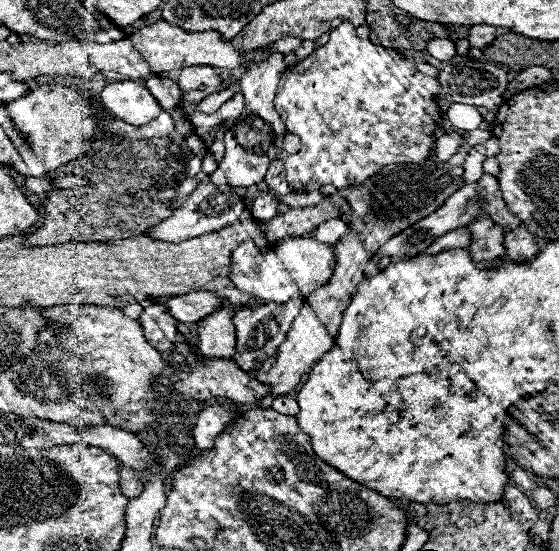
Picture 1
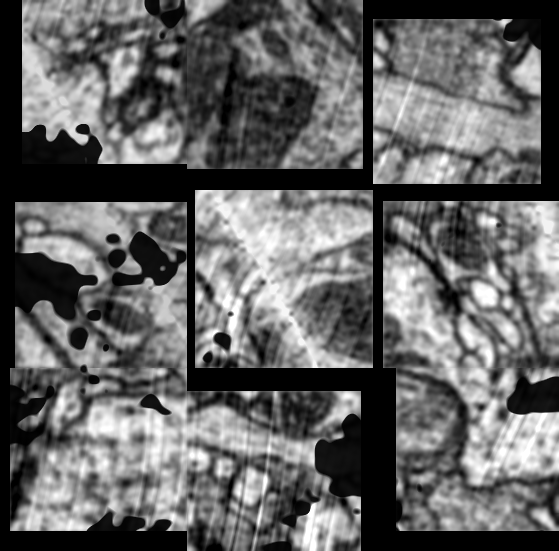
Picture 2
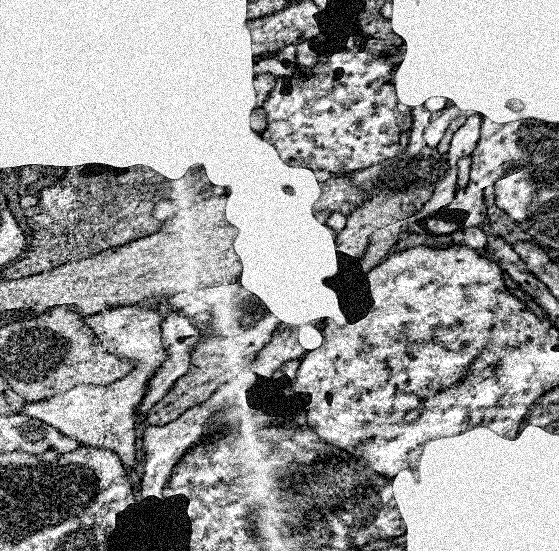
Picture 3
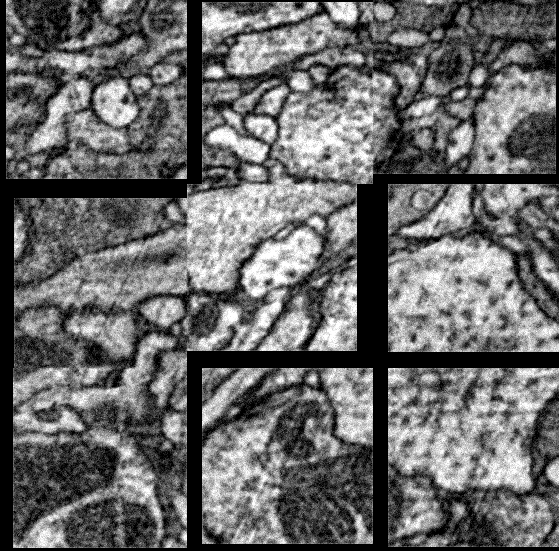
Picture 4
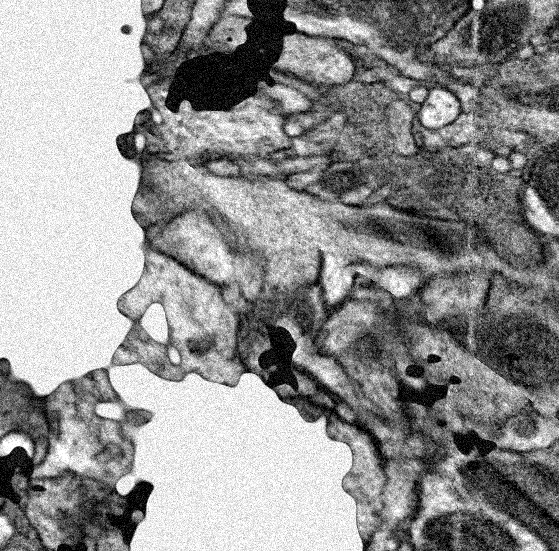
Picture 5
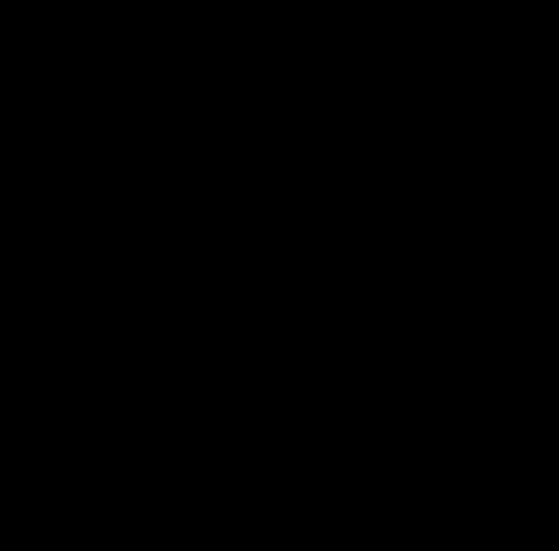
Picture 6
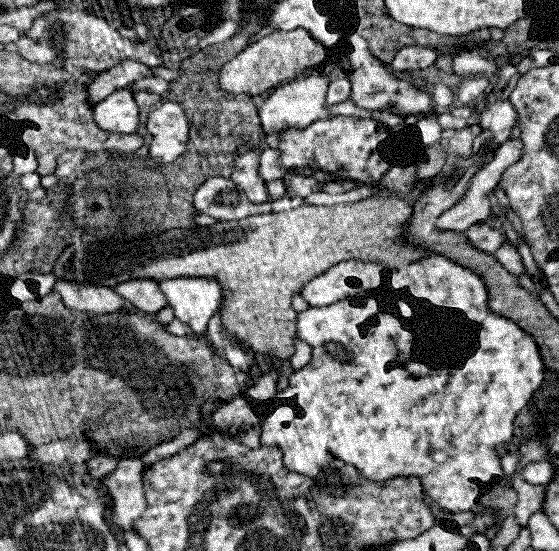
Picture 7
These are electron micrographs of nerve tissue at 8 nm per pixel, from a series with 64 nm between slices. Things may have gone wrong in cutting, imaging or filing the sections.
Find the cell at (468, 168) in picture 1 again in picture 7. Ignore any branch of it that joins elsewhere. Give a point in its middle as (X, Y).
(502, 120)

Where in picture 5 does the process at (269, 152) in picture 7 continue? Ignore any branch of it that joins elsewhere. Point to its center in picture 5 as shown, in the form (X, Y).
(301, 148)

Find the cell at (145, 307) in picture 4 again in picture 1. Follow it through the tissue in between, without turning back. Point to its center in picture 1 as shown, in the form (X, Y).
(190, 308)

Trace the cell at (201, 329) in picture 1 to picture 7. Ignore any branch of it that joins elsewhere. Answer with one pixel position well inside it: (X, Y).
(196, 300)

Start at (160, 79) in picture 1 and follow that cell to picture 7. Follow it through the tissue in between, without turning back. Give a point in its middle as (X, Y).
(143, 99)

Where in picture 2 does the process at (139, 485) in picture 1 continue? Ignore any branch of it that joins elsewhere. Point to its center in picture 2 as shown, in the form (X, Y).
(287, 243)

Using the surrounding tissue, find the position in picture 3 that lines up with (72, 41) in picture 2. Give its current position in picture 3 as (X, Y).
(291, 50)

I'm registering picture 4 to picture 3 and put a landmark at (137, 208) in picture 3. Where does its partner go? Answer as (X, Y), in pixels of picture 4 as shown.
(144, 205)

